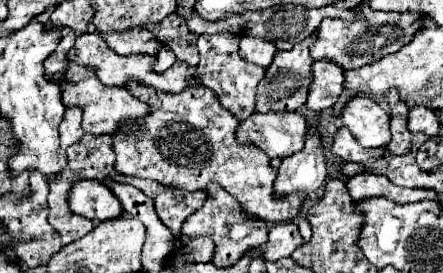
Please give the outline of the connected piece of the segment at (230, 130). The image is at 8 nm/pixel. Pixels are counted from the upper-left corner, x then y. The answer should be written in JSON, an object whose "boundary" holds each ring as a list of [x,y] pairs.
{"boundary":[[[135,81],[127,83],[127,89],[143,103],[149,103],[151,113],[141,121],[127,121],[125,127],[115,131],[113,151],[117,155],[115,169],[119,173],[153,179],[163,185],[177,185],[185,191],[205,189],[209,181],[219,183],[247,213],[255,217],[259,215],[267,223],[293,219],[299,213],[305,197],[273,197],[273,179],[277,169],[271,169],[269,157],[255,149],[255,145],[239,143],[235,135],[239,127],[237,117],[219,105],[219,99],[211,89],[199,85],[173,95],[141,87]]]}

